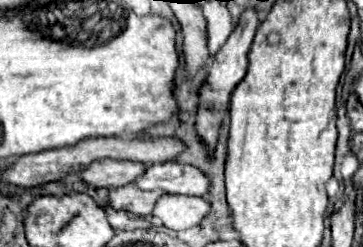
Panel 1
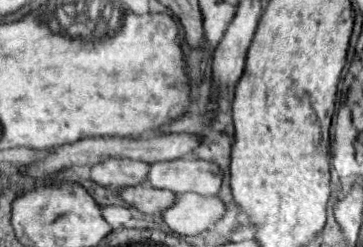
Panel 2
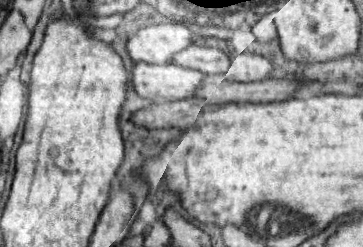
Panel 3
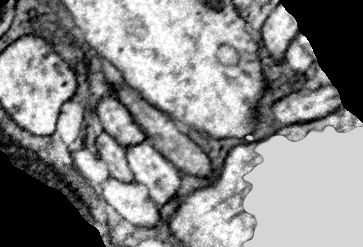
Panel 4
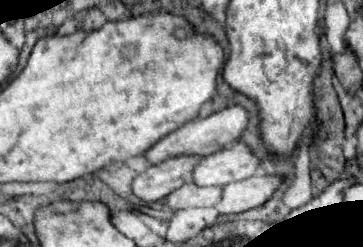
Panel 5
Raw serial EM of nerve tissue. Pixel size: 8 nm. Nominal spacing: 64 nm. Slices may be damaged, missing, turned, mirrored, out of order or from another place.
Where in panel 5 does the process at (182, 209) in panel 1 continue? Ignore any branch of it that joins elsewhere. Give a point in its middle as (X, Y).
(245, 195)

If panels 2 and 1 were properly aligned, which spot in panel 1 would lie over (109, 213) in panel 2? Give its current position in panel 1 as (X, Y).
(112, 215)

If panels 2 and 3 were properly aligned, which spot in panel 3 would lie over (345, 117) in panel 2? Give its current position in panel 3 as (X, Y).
(6, 134)

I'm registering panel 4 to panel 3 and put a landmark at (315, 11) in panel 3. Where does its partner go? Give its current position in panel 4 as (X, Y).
(22, 96)

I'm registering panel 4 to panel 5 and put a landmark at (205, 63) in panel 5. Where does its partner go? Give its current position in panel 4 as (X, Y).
(245, 124)

